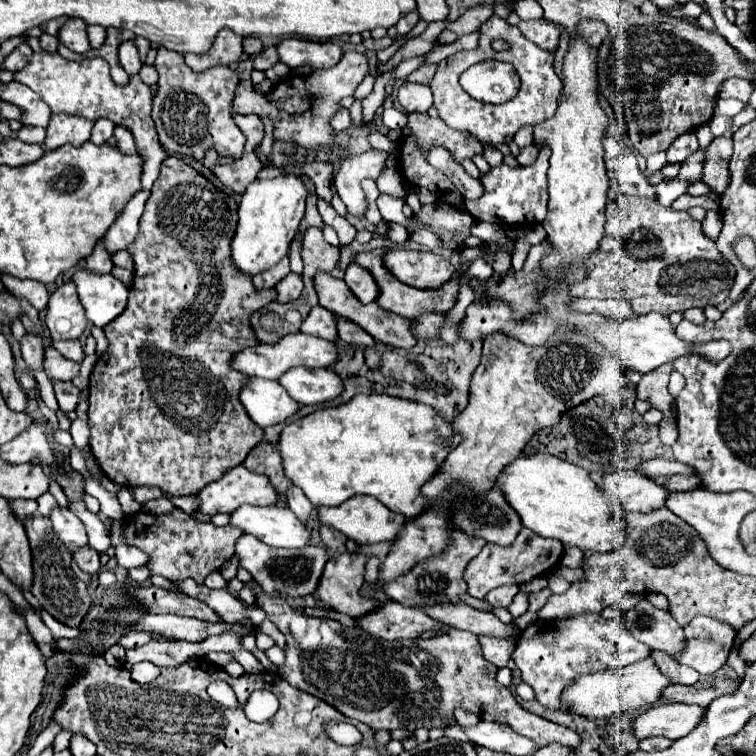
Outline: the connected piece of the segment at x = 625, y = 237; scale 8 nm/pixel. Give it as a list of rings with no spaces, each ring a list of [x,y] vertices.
[[[621,195],[619,199],[607,203],[605,235],[599,241],[597,251],[591,253],[583,261],[583,265],[587,275],[583,281],[575,281],[569,285],[571,297],[623,297],[631,303],[631,309],[637,315],[645,315],[651,311],[671,315],[673,311],[683,313],[691,307],[719,305],[727,299],[735,277],[733,265],[721,257],[715,243],[703,235],[701,223],[691,219],[689,213],[673,211],[671,207],[663,207],[653,199],[639,199],[629,195]]]

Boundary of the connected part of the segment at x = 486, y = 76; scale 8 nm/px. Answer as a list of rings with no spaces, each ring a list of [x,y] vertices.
[[[483,61],[461,73],[461,85],[477,101],[501,105],[517,95],[519,77],[509,63]]]

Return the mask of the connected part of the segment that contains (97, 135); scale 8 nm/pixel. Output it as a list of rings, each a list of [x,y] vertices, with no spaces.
[[[97,119],[95,127],[93,127],[93,133],[91,133],[91,141],[95,145],[107,143],[113,137],[113,129],[115,129],[113,121],[109,121],[109,119]]]

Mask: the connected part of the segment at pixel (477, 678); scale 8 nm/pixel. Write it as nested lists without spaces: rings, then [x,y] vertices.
[[[261,591],[255,599],[267,613],[267,619],[271,619],[287,637],[287,661],[281,667],[281,677],[293,687],[327,701],[345,717],[369,725],[373,731],[447,727],[457,723],[453,715],[455,709],[463,709],[475,713],[483,721],[509,725],[513,731],[535,739],[539,745],[553,741],[567,747],[579,745],[579,735],[575,731],[523,709],[515,695],[497,683],[495,675],[499,667],[483,657],[479,637],[469,631],[455,629],[433,639],[381,641],[357,627],[339,623],[341,659],[325,659],[335,643],[329,643],[331,629],[321,625],[335,625],[335,621],[319,619],[319,627],[307,629],[307,617],[291,607],[285,597],[277,593],[265,595],[265,591]]]

